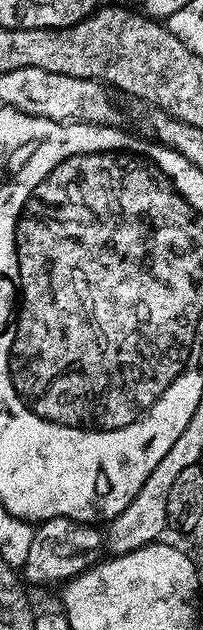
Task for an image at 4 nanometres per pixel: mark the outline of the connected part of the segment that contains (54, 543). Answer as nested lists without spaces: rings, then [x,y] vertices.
[[[56,517],[40,522],[34,528],[31,547],[27,551],[27,563],[23,566],[23,577],[30,586],[49,585],[52,581],[64,583],[70,577],[77,577],[92,565],[98,564],[102,553],[103,533],[96,524],[78,523],[66,517]]]

